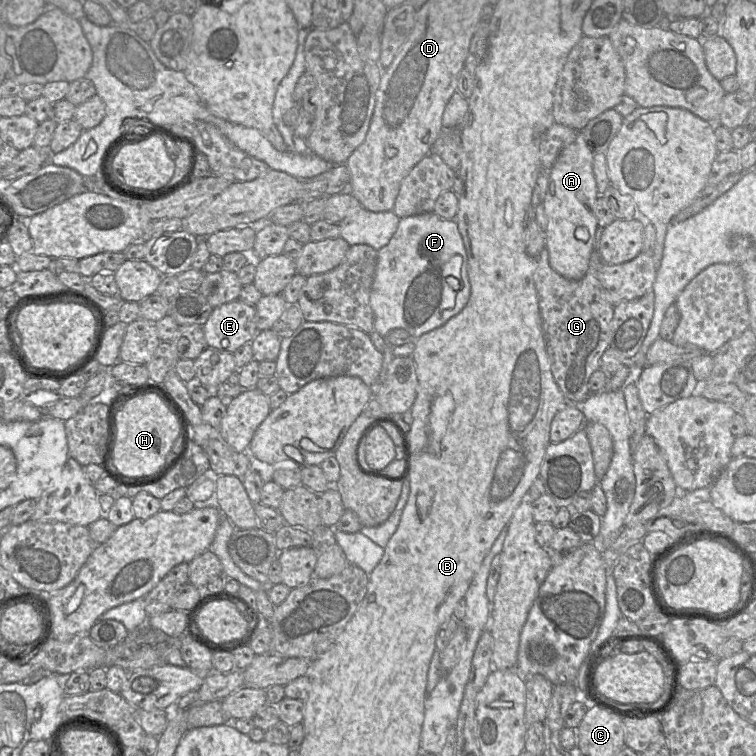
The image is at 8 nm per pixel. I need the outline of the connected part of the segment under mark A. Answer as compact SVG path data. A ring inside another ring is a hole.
M579 131L575 140L561 151L550 170L549 185L543 200L550 265L570 280L582 279L587 273L599 227L594 214L594 205L600 196L593 171L594 155Z

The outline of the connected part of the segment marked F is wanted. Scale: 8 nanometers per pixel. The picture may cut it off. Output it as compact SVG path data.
M433 212L400 219L389 243L378 250L375 278L370 295L374 314L374 330L383 337L393 329L405 329L412 339L444 325L460 313L471 295L468 257L455 219L444 219Z

